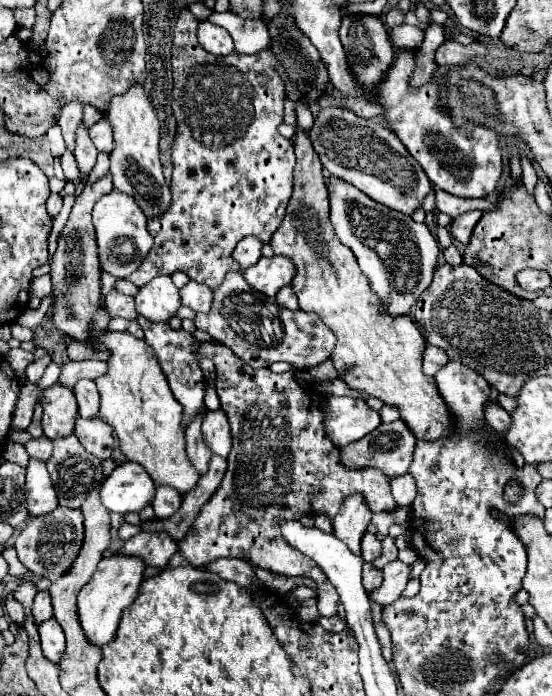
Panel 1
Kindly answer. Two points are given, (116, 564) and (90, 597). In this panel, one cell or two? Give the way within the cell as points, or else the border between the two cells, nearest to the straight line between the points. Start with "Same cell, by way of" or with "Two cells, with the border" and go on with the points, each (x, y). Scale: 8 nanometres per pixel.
Same cell, by way of (101, 581)

